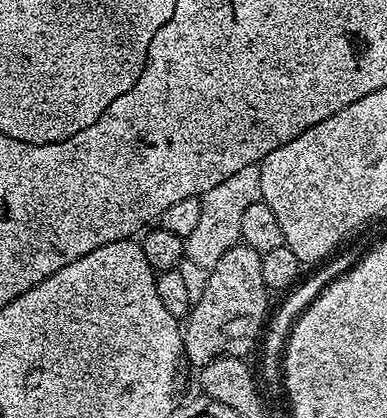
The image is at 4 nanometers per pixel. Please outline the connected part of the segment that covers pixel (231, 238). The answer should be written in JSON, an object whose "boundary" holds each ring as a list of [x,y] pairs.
{"boundary":[[[251,165],[242,167],[242,171],[237,171],[235,175],[230,175],[230,179],[218,183],[218,187],[210,187],[204,196],[200,198],[202,215],[198,218],[198,224],[194,226],[194,231],[183,242],[184,256],[187,264],[197,265],[201,271],[213,269],[230,251],[230,247],[241,244],[240,232],[242,231],[242,215],[250,203],[261,200],[260,196],[260,166]]]}

